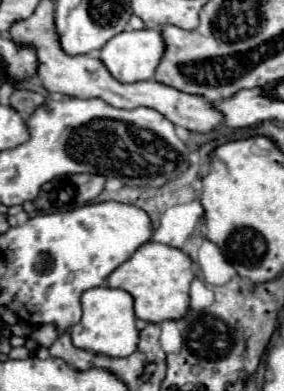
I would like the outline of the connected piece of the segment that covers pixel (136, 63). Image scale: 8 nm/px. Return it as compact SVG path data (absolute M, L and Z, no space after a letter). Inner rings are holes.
M143 28L143 30L125 30L111 38L101 50L99 60L107 66L109 74L119 82L139 82L139 80L151 80L155 74L155 68L159 66L159 60L163 56L163 38L161 32Z

